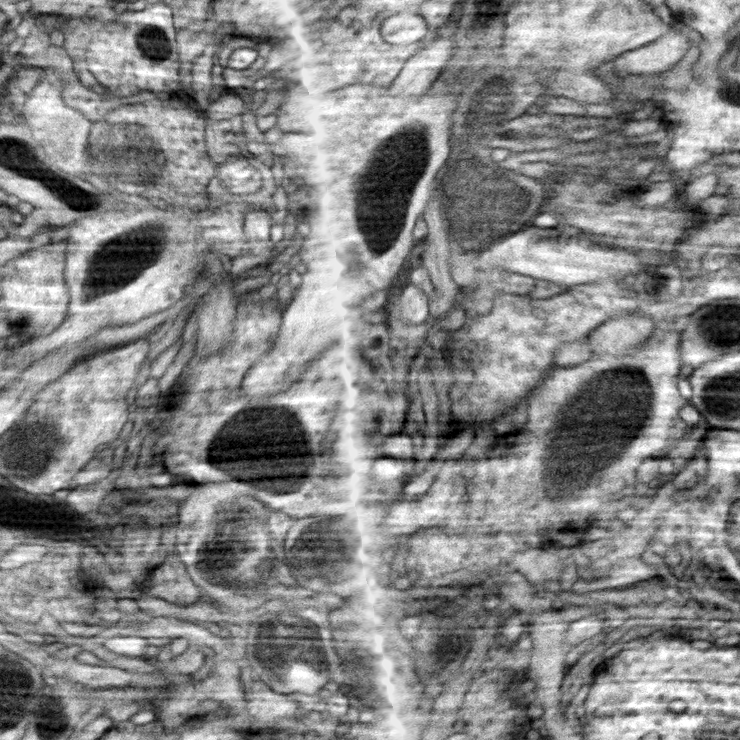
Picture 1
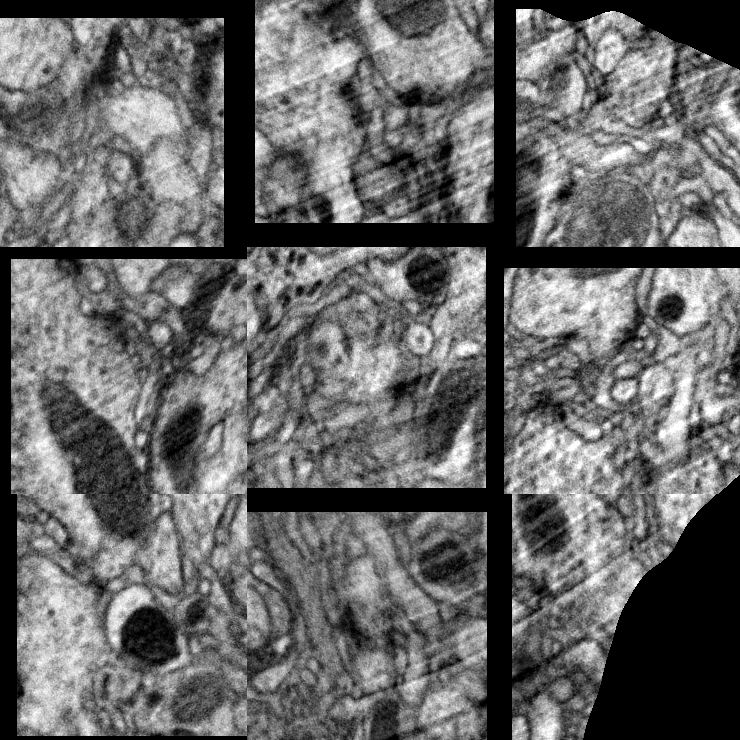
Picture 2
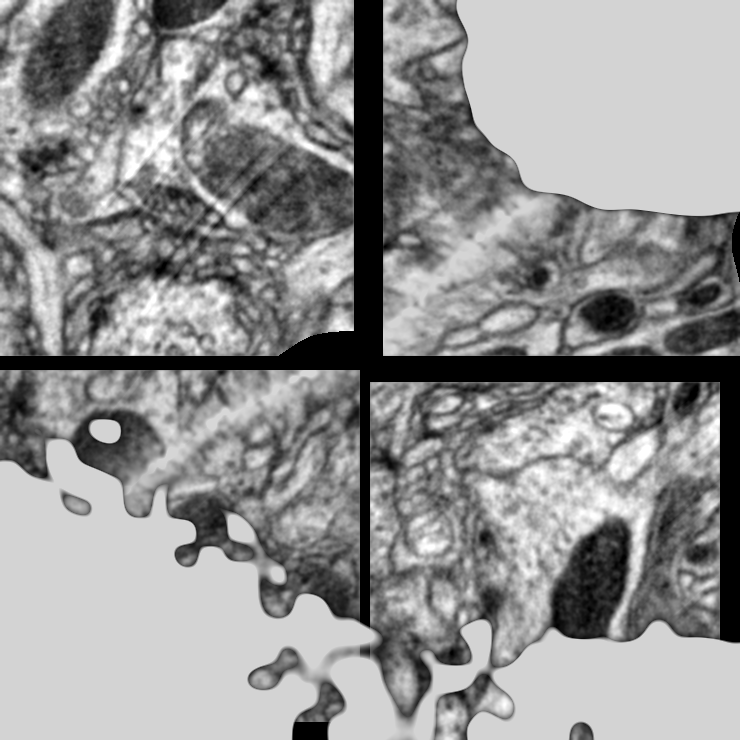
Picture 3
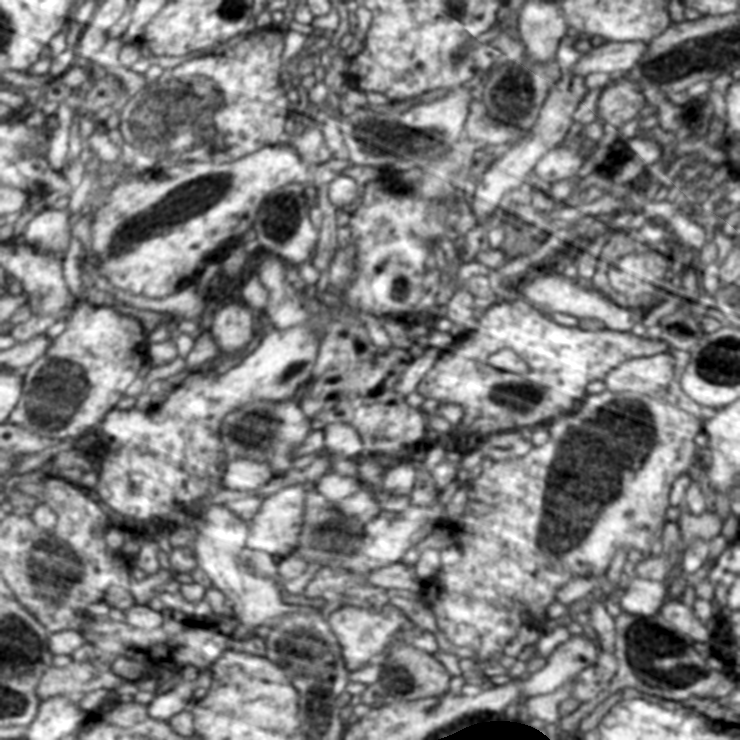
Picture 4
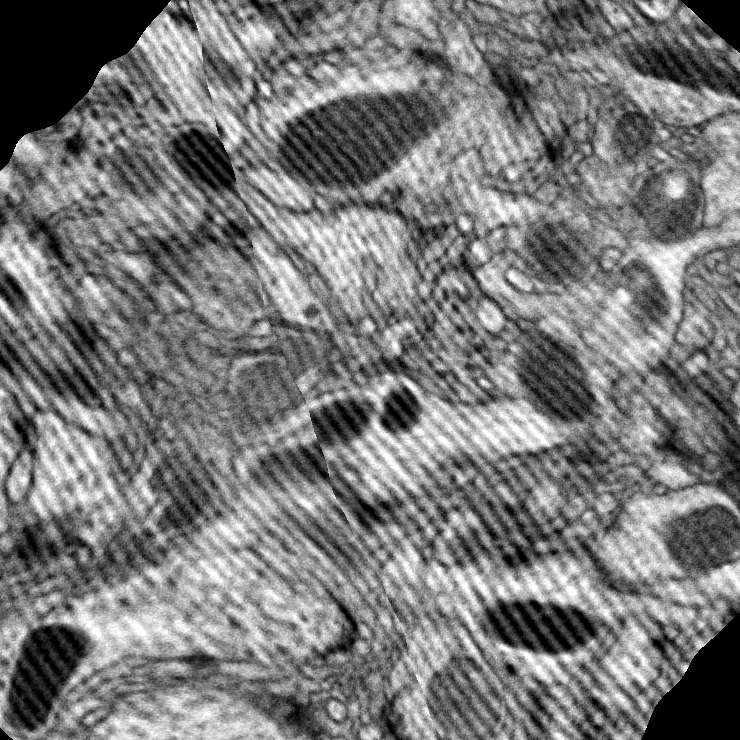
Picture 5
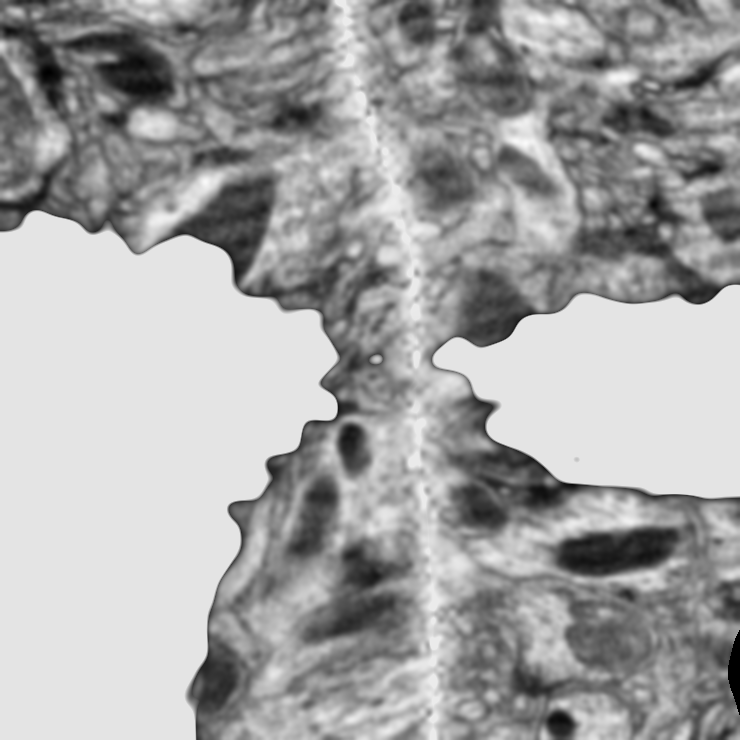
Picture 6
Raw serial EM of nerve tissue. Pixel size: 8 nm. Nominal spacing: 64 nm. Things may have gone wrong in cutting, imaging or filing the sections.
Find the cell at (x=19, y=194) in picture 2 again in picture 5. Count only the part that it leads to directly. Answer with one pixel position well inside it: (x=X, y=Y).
(x=609, y=185)

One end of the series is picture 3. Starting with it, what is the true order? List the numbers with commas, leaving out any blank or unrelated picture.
3, 1, 5, 6, 4, 2

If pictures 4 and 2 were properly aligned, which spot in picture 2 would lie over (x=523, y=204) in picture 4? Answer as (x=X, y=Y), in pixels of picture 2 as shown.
(x=332, y=531)

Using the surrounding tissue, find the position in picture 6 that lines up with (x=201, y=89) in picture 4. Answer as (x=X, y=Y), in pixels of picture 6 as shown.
(x=588, y=654)

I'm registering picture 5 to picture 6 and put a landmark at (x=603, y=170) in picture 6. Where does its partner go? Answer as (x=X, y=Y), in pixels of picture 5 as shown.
(x=717, y=307)

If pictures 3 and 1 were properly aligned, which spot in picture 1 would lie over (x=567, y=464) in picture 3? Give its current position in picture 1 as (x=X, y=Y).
(x=355, y=90)

